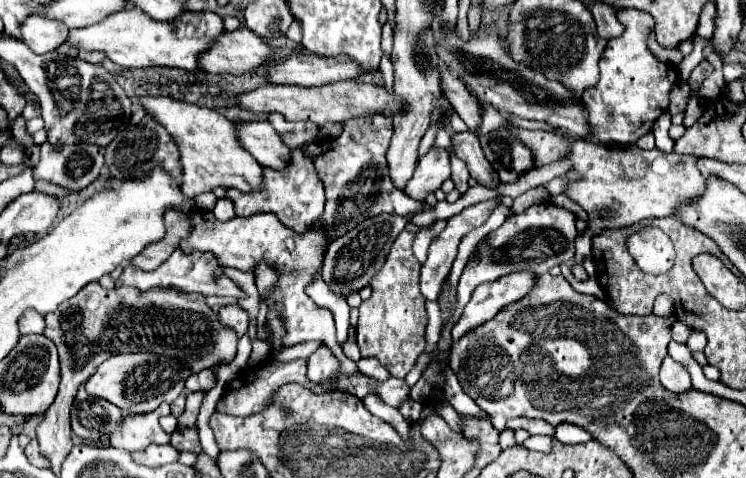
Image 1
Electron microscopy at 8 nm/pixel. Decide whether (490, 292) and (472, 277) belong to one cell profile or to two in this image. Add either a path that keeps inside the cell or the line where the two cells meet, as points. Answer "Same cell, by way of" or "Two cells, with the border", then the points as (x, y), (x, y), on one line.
Two cells, with the border (452, 343), (451, 329), (460, 320), (465, 305), (471, 300), (471, 295), (478, 286), (495, 282), (497, 279), (510, 274), (529, 272), (536, 276)

